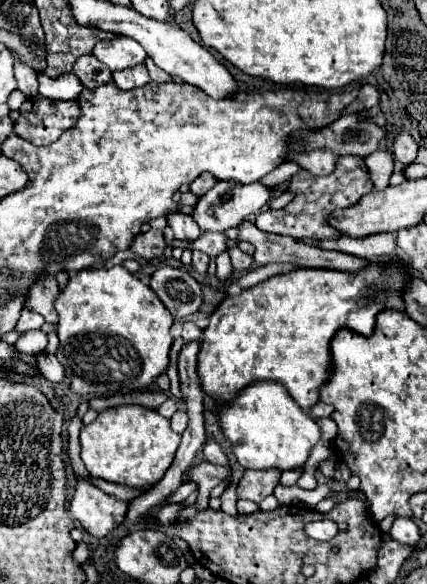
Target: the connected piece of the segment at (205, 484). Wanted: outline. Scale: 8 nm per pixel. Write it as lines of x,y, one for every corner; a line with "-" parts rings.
208,461
198,463
196,467
190,467
190,477
200,485
195,503
198,512
209,508
210,489
220,485
230,473
232,473
232,467
214,465
214,463
208,463

